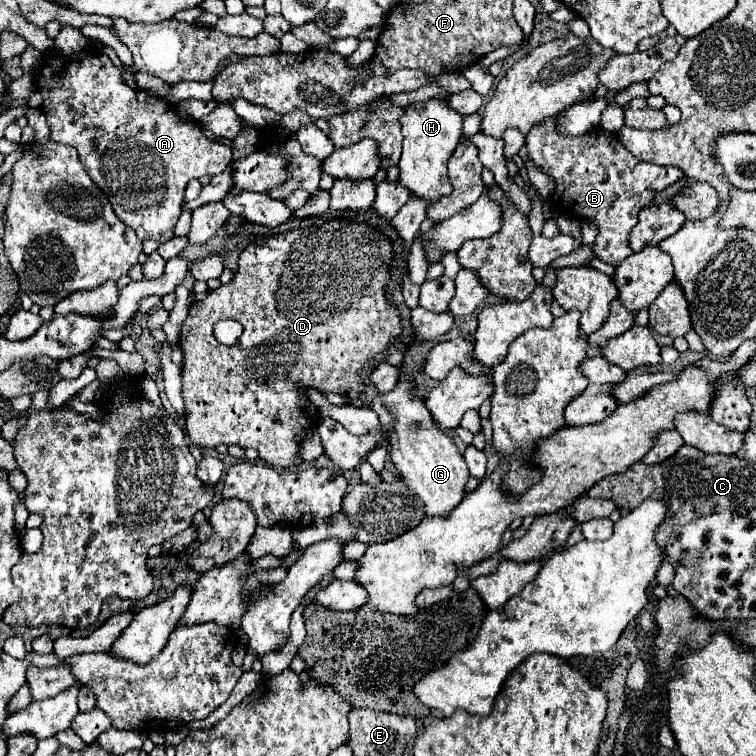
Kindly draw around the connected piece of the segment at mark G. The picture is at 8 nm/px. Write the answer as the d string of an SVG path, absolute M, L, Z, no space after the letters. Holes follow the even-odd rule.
M399 379L397 387L391 393L377 395L371 403L371 409L379 415L381 427L391 429L391 459L395 469L405 479L411 495L423 503L423 511L427 517L445 517L449 515L467 495L465 485L469 481L469 469L463 455L457 451L453 439L443 433L431 419L423 399L411 395L413 381ZM419 423L419 427L415 427Z

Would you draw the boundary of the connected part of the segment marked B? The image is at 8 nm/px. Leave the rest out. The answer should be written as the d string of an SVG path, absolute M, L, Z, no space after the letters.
M555 117L543 119L525 137L531 161L555 177L555 201L559 209L573 219L589 219L599 225L599 237L593 243L597 257L609 265L621 263L633 251L629 247L629 231L637 223L637 213L651 203L653 195L667 189L683 177L679 167L661 167L637 161L633 153L609 131L593 127L583 135L563 135L557 131Z

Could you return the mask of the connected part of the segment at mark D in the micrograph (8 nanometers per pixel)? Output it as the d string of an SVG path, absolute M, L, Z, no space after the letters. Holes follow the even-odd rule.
M329 219L319 227L301 227L301 229L293 229L281 235L257 235L253 239L253 243L249 243L237 261L237 273L235 277L227 283L221 285L219 289L209 291L209 295L203 301L195 301L189 307L189 315L181 327L179 333L179 347L183 351L183 367L181 367L181 377L183 377L183 401L185 401L185 427L187 427L187 435L189 439L205 449L215 449L217 445L225 443L225 445L241 445L241 447L253 447L259 451L261 459L269 465L269 467L283 467L283 469L291 469L295 465L301 463L301 459L297 457L297 449L301 445L301 441L319 425L319 413L317 407L307 399L307 395L301 395L295 391L295 383L301 383L303 387L315 387L321 393L349 393L349 391L357 391L363 393L365 391L365 383L363 383L363 367L375 359L377 355L381 355L383 351L387 351L397 339L401 339L401 315L399 309L387 299L387 283L391 279L391 263L395 259L395 251L393 251L393 243L391 239L387 239L379 229L371 227L369 223L359 223L355 219ZM219 319L233 319L237 323L243 325L243 335L239 337L237 343L233 345L223 345L217 341L217 337L213 335L213 327Z

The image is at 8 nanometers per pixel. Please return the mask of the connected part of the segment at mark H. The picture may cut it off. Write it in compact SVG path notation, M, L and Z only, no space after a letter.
M433 97L407 105L399 121L403 127L403 153L399 159L401 185L405 185L413 195L427 201L449 195L453 187L447 177L447 161L461 141L463 117L449 107L449 97Z

